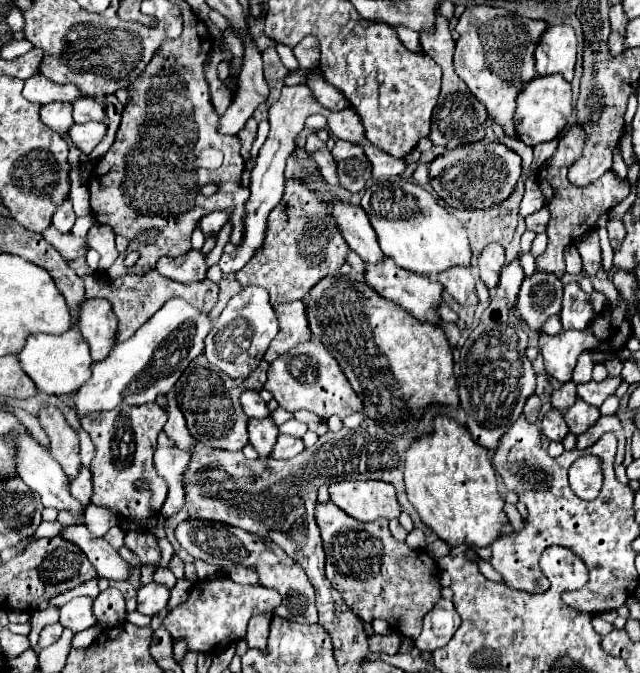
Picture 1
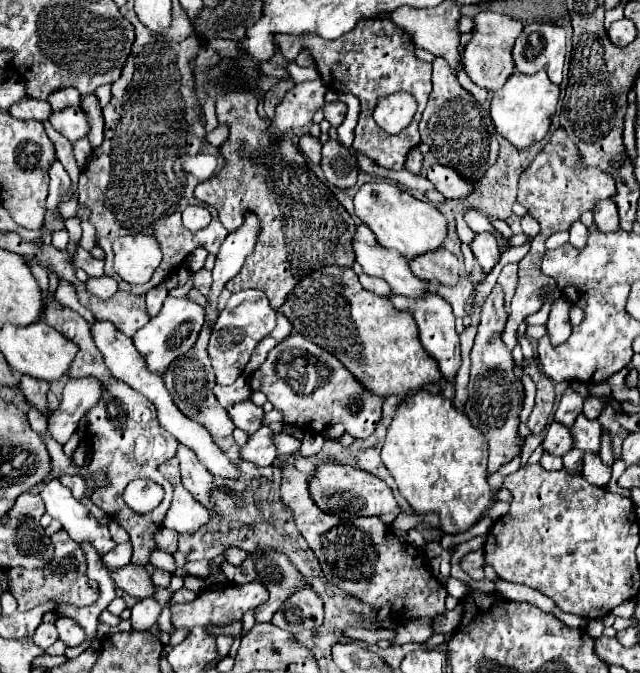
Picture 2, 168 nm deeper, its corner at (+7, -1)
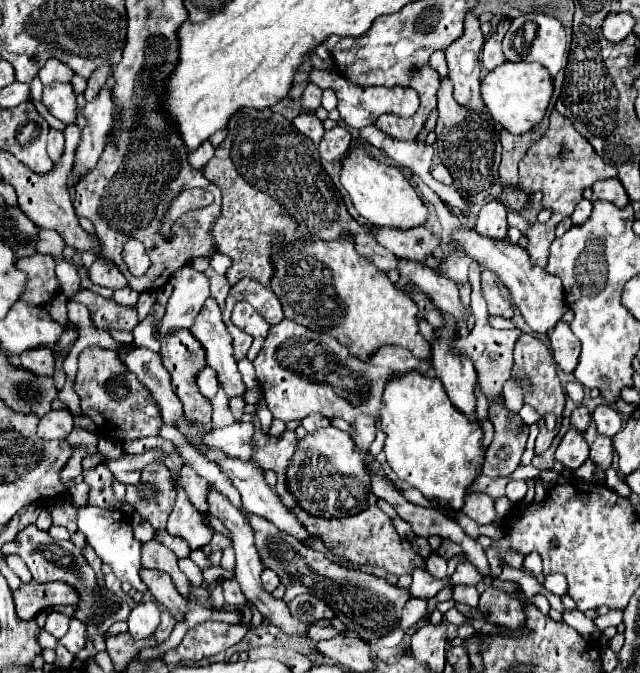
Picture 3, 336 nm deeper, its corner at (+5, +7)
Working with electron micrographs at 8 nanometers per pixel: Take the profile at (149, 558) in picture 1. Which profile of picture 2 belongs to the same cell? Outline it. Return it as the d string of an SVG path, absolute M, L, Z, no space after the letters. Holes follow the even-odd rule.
M155 550L151 554L151 564L153 566L159 566L159 568L163 568L167 572L175 572L177 570L177 564L175 564L173 556L169 552L161 552L161 550Z

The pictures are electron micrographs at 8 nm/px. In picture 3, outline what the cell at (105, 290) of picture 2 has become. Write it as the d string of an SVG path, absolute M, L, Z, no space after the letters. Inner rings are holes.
M119 288L119 290L113 290L113 300L119 302L119 304L127 304L127 306L135 306L137 304L137 298L139 294L131 288Z

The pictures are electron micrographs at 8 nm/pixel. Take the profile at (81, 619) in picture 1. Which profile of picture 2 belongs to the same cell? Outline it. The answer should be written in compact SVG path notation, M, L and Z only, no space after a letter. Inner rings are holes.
M61 618L55 626L59 630L59 640L65 646L79 646L85 640L85 630L73 618Z

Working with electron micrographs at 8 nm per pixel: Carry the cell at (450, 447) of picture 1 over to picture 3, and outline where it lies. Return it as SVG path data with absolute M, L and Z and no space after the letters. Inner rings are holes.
M409 372L391 378L385 388L385 408L381 410L381 428L387 434L383 452L391 470L417 488L427 500L439 506L461 510L469 486L483 468L483 430L459 412L439 378L427 378L419 372Z

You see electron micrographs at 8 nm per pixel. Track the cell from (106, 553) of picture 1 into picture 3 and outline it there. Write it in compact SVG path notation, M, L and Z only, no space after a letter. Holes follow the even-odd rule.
M143 568L139 574L141 574L141 580L145 582L147 590L159 604L163 604L171 612L179 612L179 614L185 614L189 610L185 598L175 590L175 586L171 584L171 576L167 576L167 572Z

